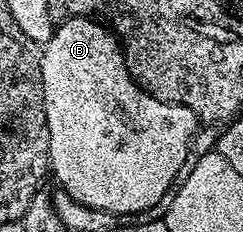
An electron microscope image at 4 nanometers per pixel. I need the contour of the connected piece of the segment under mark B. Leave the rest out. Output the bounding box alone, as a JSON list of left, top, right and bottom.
[41,17,199,216]

